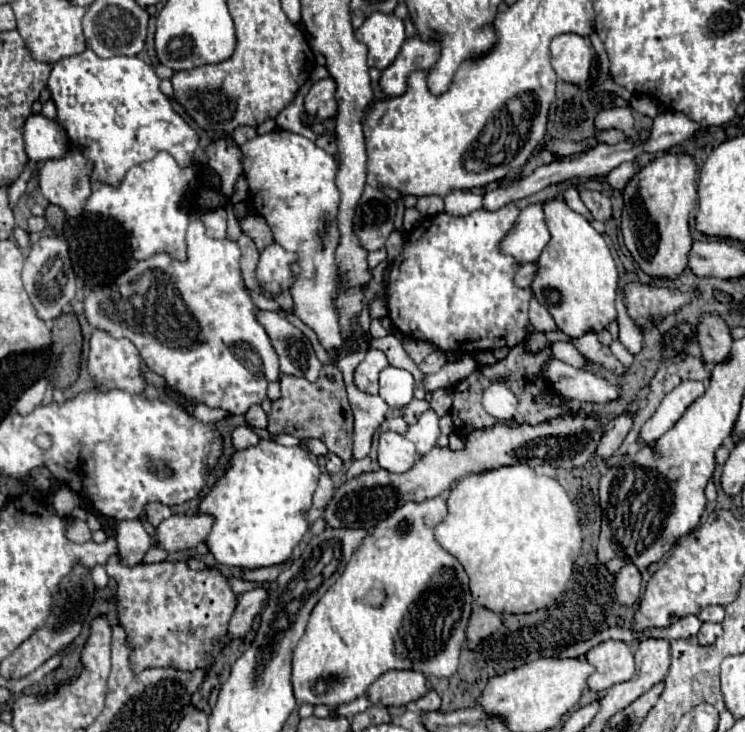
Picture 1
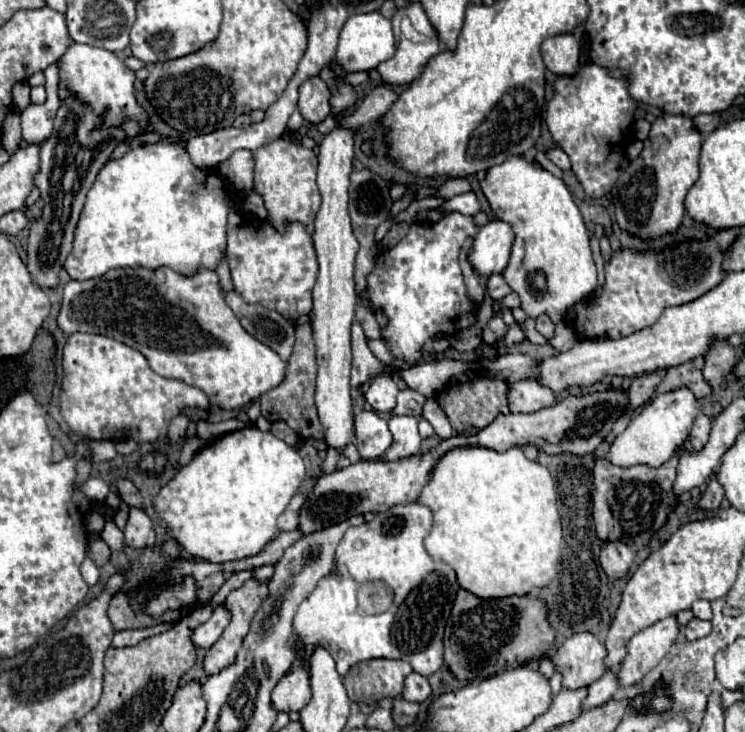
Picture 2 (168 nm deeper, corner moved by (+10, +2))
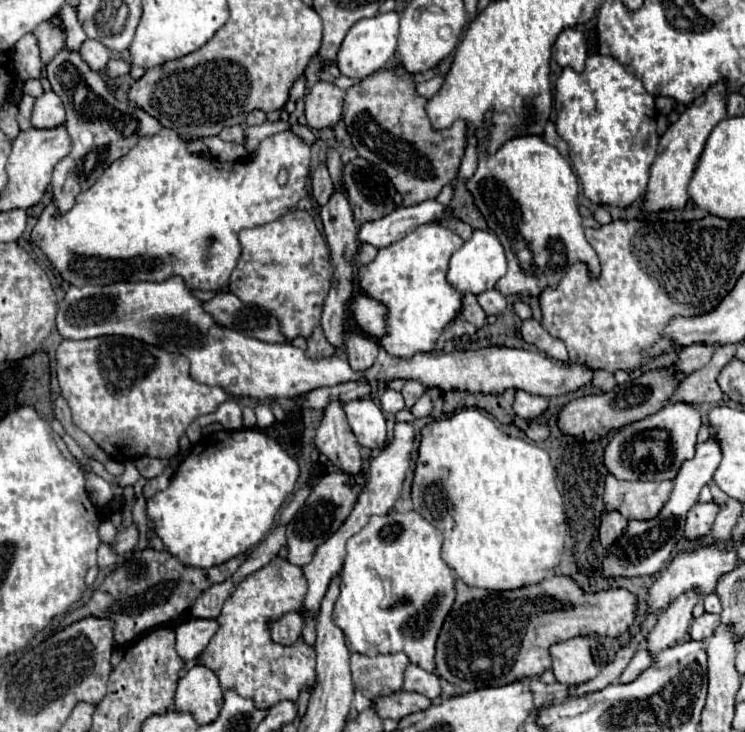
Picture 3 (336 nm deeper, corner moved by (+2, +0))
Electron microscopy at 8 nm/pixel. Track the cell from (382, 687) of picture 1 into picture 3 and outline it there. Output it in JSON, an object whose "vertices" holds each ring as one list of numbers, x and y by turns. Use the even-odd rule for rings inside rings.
{"vertices":[[352,654,352,682,368,700,378,696,390,696,402,690,404,670,410,664,406,654,386,654,386,656,362,656]]}

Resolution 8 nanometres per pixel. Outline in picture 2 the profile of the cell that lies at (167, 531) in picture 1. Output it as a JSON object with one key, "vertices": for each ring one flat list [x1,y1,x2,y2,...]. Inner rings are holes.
{"vertices":[[130,508,128,520,124,526,126,546,146,548,146,546,152,546,154,540,156,540,156,532,152,528,152,520,140,508]]}

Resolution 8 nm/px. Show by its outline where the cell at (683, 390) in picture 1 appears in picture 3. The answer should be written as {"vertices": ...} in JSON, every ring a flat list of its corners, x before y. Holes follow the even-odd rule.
{"vertices":[[668,402,656,414,618,430,604,452,606,468,620,480,666,480,676,478,682,462,694,456,696,434,702,424,700,412,688,402]]}

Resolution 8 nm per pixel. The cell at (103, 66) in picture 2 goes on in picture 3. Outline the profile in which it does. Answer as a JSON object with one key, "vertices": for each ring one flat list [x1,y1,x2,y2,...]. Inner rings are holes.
{"vertices":[[86,40,80,48,80,56,84,58,84,62,88,62,88,66,92,66,92,70,104,74,104,68,110,60,110,50,96,40]]}

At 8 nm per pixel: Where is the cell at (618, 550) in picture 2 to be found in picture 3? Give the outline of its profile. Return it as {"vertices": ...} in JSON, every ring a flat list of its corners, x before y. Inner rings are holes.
{"vertices":[[618,512,602,514,602,520,600,520,600,544,604,548,610,548,612,542,616,542,618,538,624,536,626,526,628,526,628,522]]}

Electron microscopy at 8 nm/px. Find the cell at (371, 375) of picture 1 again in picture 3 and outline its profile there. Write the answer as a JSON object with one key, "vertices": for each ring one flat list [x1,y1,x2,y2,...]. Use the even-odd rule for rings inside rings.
{"vertices":[[354,330,346,338,346,358,354,370,368,370,368,366,372,366,372,362,376,360,376,354,378,342,372,336]]}

